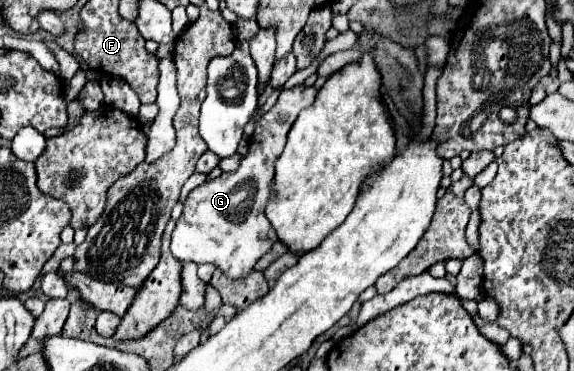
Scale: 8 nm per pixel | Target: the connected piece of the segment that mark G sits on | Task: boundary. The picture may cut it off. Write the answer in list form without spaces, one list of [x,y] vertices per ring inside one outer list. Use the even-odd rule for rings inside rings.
[[[306,85],[284,89],[274,107],[256,121],[249,141],[248,155],[240,167],[234,173],[222,173],[218,179],[190,191],[184,203],[184,211],[176,221],[171,236],[170,251],[178,261],[214,263],[230,279],[234,279],[246,277],[256,261],[266,251],[270,251],[270,247],[276,243],[276,235],[270,221],[266,219],[264,207],[270,199],[274,161],[280,157],[286,145],[286,135],[298,113],[314,103],[316,93],[318,91],[314,87]]]

